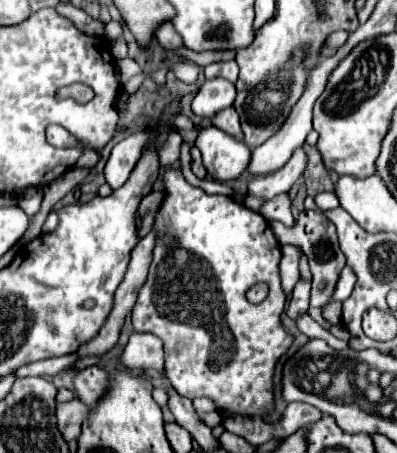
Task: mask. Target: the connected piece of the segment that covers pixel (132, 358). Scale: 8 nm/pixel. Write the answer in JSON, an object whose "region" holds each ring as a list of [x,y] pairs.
{"region":[[[134,332],[124,348],[122,364],[128,368],[152,368],[156,372],[162,372],[164,370],[162,340],[152,334]]]}

